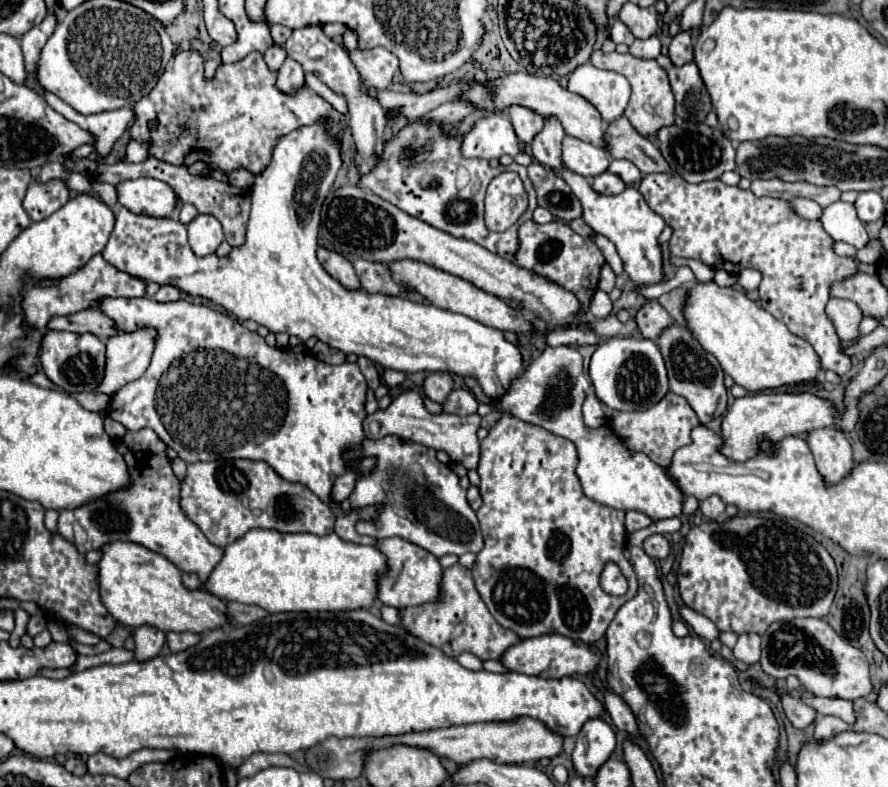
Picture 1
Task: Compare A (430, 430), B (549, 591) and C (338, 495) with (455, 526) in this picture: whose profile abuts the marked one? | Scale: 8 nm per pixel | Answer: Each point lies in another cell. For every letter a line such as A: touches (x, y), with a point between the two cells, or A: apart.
A: touches (404, 439)
B: touches (480, 531)
C: touches (355, 481)

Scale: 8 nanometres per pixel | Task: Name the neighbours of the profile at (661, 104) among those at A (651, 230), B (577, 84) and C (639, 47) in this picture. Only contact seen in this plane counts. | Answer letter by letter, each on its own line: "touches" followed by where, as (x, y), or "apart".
A: apart
B: touches (619, 74)
C: touches (641, 58)

